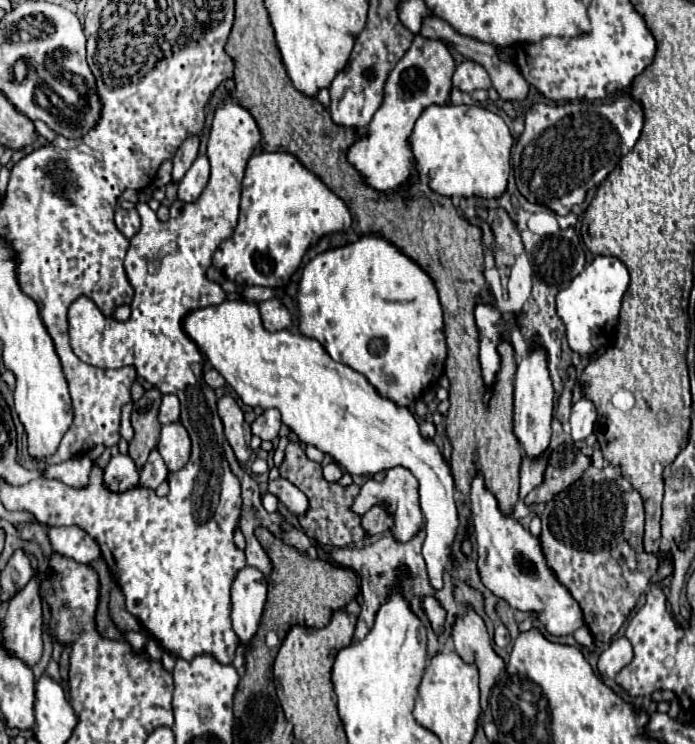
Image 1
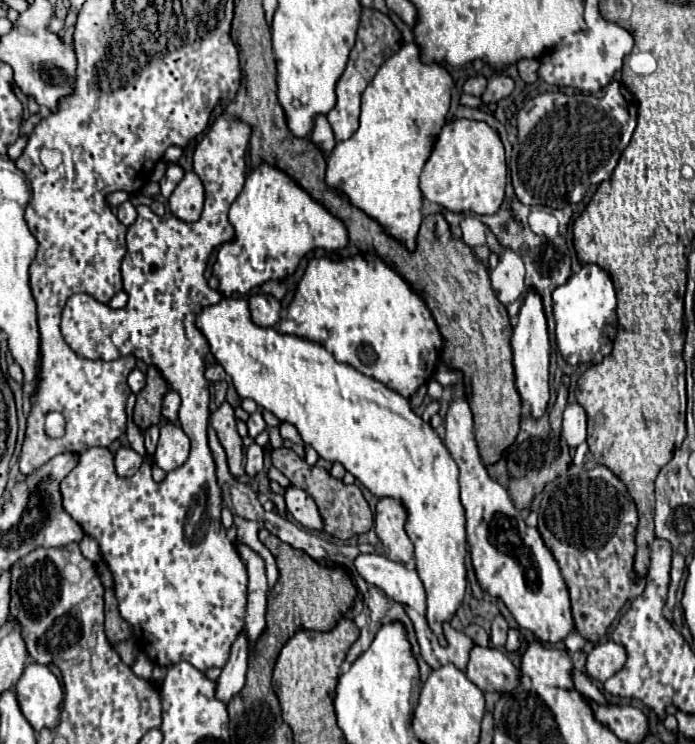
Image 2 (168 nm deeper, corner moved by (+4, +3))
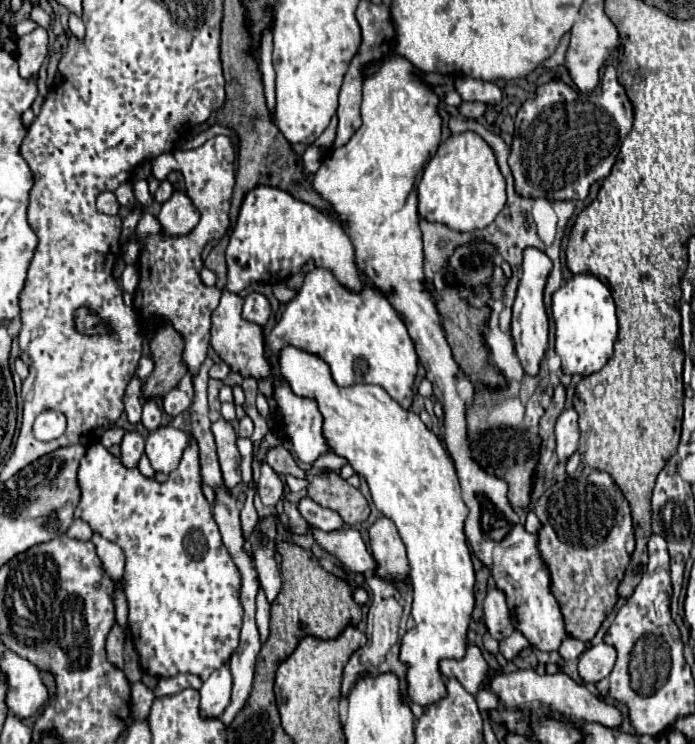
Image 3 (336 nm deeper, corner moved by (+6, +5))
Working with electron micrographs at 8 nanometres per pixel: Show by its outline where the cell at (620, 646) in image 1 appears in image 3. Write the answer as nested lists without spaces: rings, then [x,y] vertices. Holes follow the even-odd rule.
[[[593,645],[579,657],[579,675],[585,683],[597,683],[613,671],[615,661],[617,651],[611,645]]]

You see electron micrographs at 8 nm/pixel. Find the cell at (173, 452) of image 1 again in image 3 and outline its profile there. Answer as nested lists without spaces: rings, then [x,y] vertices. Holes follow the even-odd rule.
[[[171,425],[159,427],[157,431],[149,433],[145,441],[145,453],[151,461],[151,467],[155,471],[171,473],[179,465],[187,443],[189,443],[189,435]]]

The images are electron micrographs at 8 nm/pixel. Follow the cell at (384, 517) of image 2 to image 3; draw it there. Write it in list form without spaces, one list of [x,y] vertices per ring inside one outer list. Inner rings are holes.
[[[387,517],[377,519],[369,529],[369,537],[371,537],[371,553],[379,563],[377,577],[385,581],[407,579],[409,563],[405,543],[401,541],[393,521],[389,521]]]

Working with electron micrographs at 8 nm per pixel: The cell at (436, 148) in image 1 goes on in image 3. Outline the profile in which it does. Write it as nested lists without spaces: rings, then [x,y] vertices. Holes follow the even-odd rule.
[[[465,131],[459,135],[451,135],[447,141],[439,145],[437,153],[423,169],[421,183],[417,185],[417,195],[419,195],[419,217],[427,221],[445,223],[455,231],[475,231],[491,225],[493,219],[499,215],[499,211],[505,207],[505,179],[501,175],[493,149],[477,133]]]

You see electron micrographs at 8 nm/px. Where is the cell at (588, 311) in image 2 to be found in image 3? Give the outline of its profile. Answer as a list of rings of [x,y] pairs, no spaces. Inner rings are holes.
[[[579,273],[573,275],[561,289],[553,293],[553,319],[555,319],[555,351],[561,357],[563,373],[579,373],[579,375],[591,375],[599,371],[609,357],[613,355],[613,343],[617,339],[617,315],[615,315],[615,303],[611,297],[611,291],[607,285],[603,285],[595,275],[591,273]]]

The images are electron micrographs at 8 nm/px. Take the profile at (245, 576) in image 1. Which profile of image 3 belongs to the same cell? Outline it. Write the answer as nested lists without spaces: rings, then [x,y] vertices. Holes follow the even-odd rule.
[[[229,665],[213,671],[211,677],[199,689],[201,693],[201,715],[219,717],[229,707],[229,697],[233,689],[233,675],[229,673]]]

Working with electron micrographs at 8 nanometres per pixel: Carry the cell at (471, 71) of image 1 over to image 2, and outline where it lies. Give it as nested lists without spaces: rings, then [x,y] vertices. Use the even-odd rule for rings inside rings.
[[[471,77],[465,85],[463,85],[463,91],[469,93],[469,95],[475,95],[479,97],[487,87],[487,79],[485,77]]]

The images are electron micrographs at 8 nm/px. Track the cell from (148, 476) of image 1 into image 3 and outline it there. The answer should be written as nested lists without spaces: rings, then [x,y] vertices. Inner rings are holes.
[[[147,401],[143,405],[143,419],[141,419],[141,423],[143,423],[143,427],[147,431],[159,429],[159,425],[161,425],[161,409],[157,407],[155,401]]]

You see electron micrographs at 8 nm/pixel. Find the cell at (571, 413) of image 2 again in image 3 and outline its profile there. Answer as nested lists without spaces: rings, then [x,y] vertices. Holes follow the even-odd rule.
[[[573,407],[565,409],[557,419],[555,453],[557,453],[559,461],[567,461],[577,451],[577,445],[579,445],[579,423],[577,423],[577,419],[579,419],[579,415]]]

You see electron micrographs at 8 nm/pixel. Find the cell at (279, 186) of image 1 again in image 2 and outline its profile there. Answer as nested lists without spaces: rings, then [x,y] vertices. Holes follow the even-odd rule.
[[[259,165],[247,175],[245,187],[231,205],[229,221],[235,227],[235,237],[223,243],[213,265],[213,275],[219,279],[223,295],[249,293],[271,279],[285,279],[299,261],[313,249],[337,251],[347,247],[347,229],[325,207],[319,207],[305,191],[299,191],[283,171]]]

